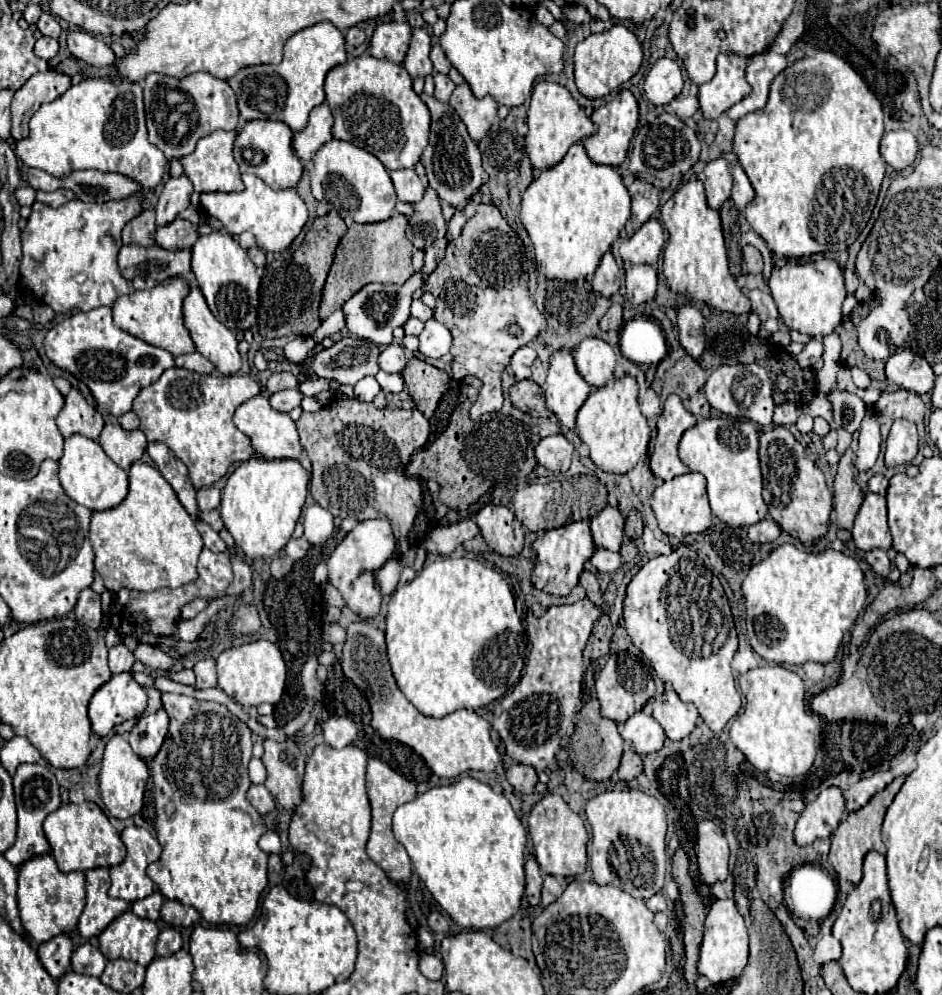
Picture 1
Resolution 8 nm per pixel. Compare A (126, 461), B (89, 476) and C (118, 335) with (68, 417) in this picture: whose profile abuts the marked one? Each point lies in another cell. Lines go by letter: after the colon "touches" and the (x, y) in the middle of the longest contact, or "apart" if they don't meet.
A: touches (101, 430)
B: touches (81, 435)
C: touches (99, 409)

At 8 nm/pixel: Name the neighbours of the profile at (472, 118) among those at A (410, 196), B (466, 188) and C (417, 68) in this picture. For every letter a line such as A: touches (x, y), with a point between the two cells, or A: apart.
A: apart
B: touches (462, 122)
C: apart

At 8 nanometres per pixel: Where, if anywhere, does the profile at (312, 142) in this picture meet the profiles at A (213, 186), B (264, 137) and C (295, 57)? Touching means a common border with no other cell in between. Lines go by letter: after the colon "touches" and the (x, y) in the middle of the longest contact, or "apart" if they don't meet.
A: apart
B: touches (294, 150)
C: touches (308, 117)

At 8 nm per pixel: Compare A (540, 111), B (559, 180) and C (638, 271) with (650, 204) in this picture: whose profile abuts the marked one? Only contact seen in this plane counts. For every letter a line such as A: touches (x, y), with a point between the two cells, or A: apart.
A: apart
B: touches (630, 207)
C: apart

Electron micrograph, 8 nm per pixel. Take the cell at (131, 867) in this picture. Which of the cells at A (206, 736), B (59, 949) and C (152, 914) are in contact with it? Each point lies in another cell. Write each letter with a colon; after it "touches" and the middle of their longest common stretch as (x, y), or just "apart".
A: touches (153, 863)
B: apart
C: touches (143, 898)

